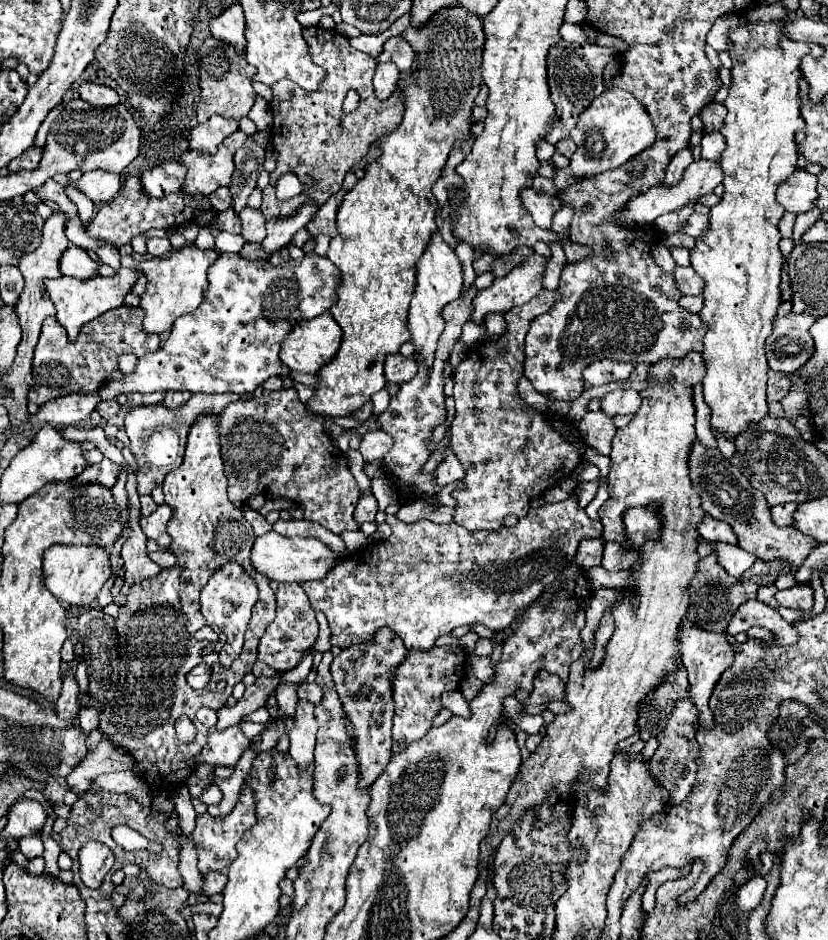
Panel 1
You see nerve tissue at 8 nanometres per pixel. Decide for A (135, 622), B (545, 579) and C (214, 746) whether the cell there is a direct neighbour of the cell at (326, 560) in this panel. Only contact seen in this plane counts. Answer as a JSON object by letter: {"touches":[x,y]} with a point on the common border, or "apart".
{"A":{"touches":[253,565]},"B":{"touches":[329,571]},"C":"apart"}

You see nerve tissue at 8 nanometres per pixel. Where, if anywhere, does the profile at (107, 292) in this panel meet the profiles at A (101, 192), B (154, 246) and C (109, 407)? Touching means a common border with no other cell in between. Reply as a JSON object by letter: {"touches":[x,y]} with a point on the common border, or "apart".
{"A":"apart","B":"apart","C":"apart"}

